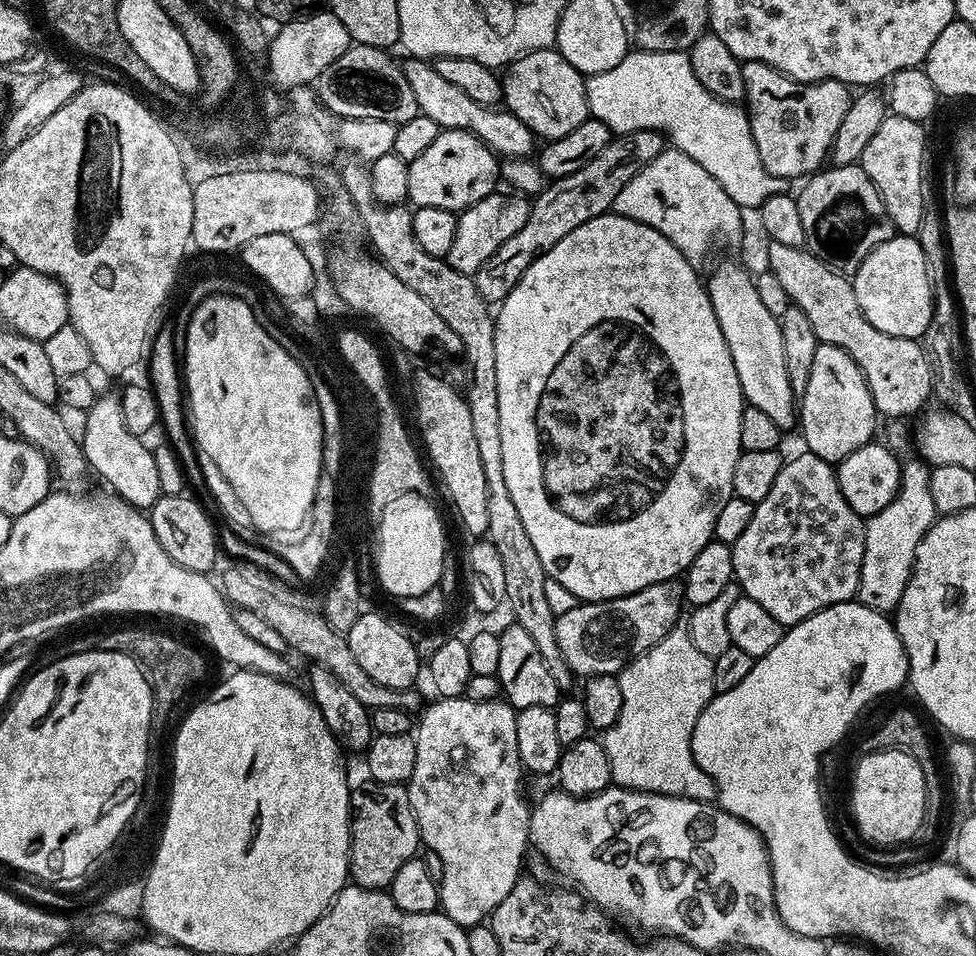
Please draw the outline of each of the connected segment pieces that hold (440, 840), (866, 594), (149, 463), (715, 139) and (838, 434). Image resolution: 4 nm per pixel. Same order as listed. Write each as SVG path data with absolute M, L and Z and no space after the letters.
M440 698L428 709L423 709L424 717L419 717L418 727L415 729L416 745L418 746L418 762L414 762L414 774L406 785L410 806L414 818L418 822L418 830L423 847L429 848L434 855L440 859L440 872L438 868L438 883L440 885L440 908L445 916L449 916L455 924L467 930L474 924L485 923L491 917L492 912L514 890L517 880L522 875L520 867L524 864L524 851L529 851L528 843L528 821L530 819L530 804L524 801L524 784L520 781L522 777L522 765L518 758L518 734L516 733L516 713L507 700L497 698L478 702L467 698Z
M905 459L900 469L898 494L892 499L890 506L886 506L886 510L867 517L858 600L875 612L895 613L912 573L918 542L922 542L924 532L930 530L932 523L938 519L934 498L930 498L929 471L929 465L921 459Z
M97 395L83 420L82 445L89 469L93 473L96 471L112 487L109 489L131 508L141 510L153 508L162 495L158 486L156 457L153 449L151 447L148 449L141 437L130 434L130 430L122 418L119 395Z
M632 50L622 58L622 62L618 62L618 66L587 77L584 85L591 119L602 122L614 134L638 130L663 134L670 141L671 147L678 148L682 154L690 154L690 158L694 158L694 162L698 162L702 170L707 170L714 182L718 182L718 186L722 186L722 190L730 194L732 201L741 210L759 210L766 198L774 198L774 194L789 191L789 180L778 178L766 170L758 154L754 134L750 130L747 111L739 103L710 94L710 90L706 90L706 86L702 86L702 82L694 78L694 70L685 53Z
M817 343L814 363L810 365L810 379L806 381L806 390L798 397L798 432L804 435L803 447L828 464L839 465L840 461L854 454L854 450L858 450L863 444L873 443L876 420L878 421L878 413L858 362L854 362L854 358L850 358L850 354L846 354L846 350L838 346Z

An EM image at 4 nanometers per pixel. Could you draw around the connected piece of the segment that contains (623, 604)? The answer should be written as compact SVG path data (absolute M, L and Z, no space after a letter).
M667 580L654 586L646 586L646 590L638 590L629 596L614 598L613 600L594 600L591 602L578 602L572 610L556 618L556 637L558 650L562 650L562 658L570 666L570 670L577 677L590 676L616 676L630 661L650 651L656 643L671 628L677 627L682 605L682 588L676 580Z

